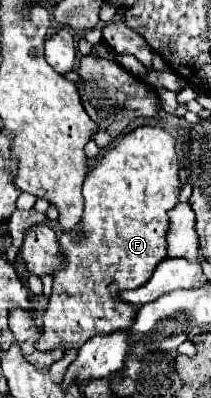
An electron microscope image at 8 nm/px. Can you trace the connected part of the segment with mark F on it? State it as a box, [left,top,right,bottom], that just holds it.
[36,127,182,353]

